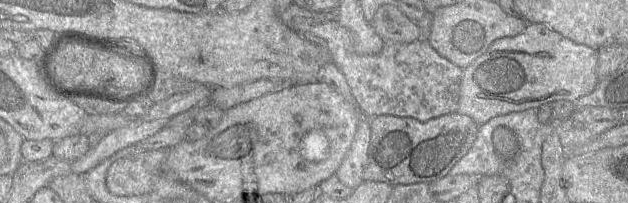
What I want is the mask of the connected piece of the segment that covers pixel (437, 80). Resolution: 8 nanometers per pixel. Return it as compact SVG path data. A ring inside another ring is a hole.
M337 20L316 24L302 36L329 50L332 62L346 78L356 106L367 117L394 115L424 122L458 110L463 69L441 56L428 40L385 42L379 54L361 55L354 49L351 32Z

